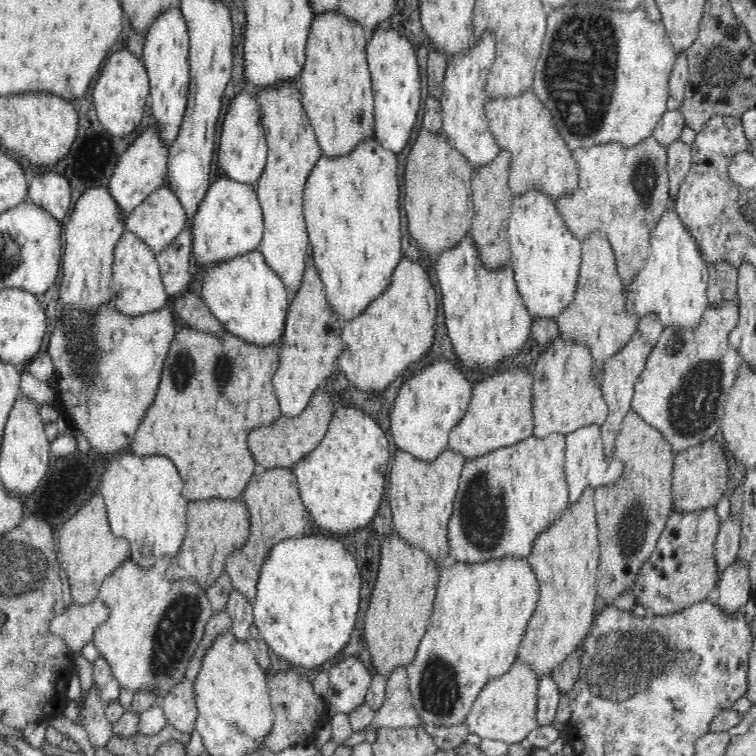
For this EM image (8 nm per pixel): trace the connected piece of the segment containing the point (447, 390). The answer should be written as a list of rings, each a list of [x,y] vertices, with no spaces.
[[[437,358],[430,366],[406,380],[394,401],[394,410],[390,416],[390,434],[397,449],[428,464],[434,463],[446,450],[449,434],[464,418],[473,392],[473,384],[462,369],[450,364],[447,359]]]

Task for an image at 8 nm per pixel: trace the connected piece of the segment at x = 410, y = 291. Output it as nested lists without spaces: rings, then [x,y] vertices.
[[[402,254],[388,288],[370,300],[358,317],[343,323],[343,354],[338,359],[337,369],[344,380],[366,394],[384,392],[398,376],[412,370],[430,352],[435,336],[436,310],[438,297],[428,273],[418,261],[411,261]]]

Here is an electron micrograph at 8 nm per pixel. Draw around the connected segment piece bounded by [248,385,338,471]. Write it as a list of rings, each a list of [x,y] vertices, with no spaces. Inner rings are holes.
[[[326,386],[314,392],[308,406],[298,416],[286,418],[281,414],[276,422],[268,424],[268,428],[258,428],[258,430],[250,432],[248,446],[250,446],[250,452],[256,460],[256,464],[266,468],[266,471],[270,468],[292,470],[298,462],[310,455],[313,452],[312,450],[322,442],[334,410],[338,405],[338,398],[332,396]]]

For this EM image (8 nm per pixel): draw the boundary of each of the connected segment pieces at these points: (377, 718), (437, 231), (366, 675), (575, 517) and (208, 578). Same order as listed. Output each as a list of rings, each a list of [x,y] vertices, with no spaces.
[[[406,665],[394,668],[394,672],[387,677],[385,684],[385,699],[383,705],[375,711],[374,718],[364,730],[352,734],[338,744],[353,747],[365,741],[370,729],[412,728],[421,724],[421,718],[413,705],[413,696],[409,689],[409,678]]]
[[[423,128],[407,156],[404,182],[404,208],[408,219],[408,232],[416,246],[422,249],[431,262],[438,260],[444,250],[454,248],[464,234],[471,230],[474,205],[470,184],[473,169],[467,158],[447,143],[443,131],[434,134]]]
[[[348,657],[329,670],[329,689],[324,697],[327,722],[336,714],[350,714],[354,708],[365,704],[373,672],[359,659]]]
[[[588,486],[576,502],[566,504],[560,518],[552,526],[548,526],[542,534],[538,534],[527,558],[539,584],[539,600],[524,630],[517,658],[525,662],[539,679],[552,674],[553,670],[556,670],[574,650],[578,650],[578,646],[588,636],[595,621],[595,606],[599,600],[597,574],[601,549],[595,508],[595,489]]]
[[[198,500],[188,502],[187,506],[187,531],[178,554],[178,576],[181,580],[193,578],[205,590],[220,578],[225,570],[226,558],[234,551],[241,549],[250,532],[250,513],[245,503],[240,500]]]

